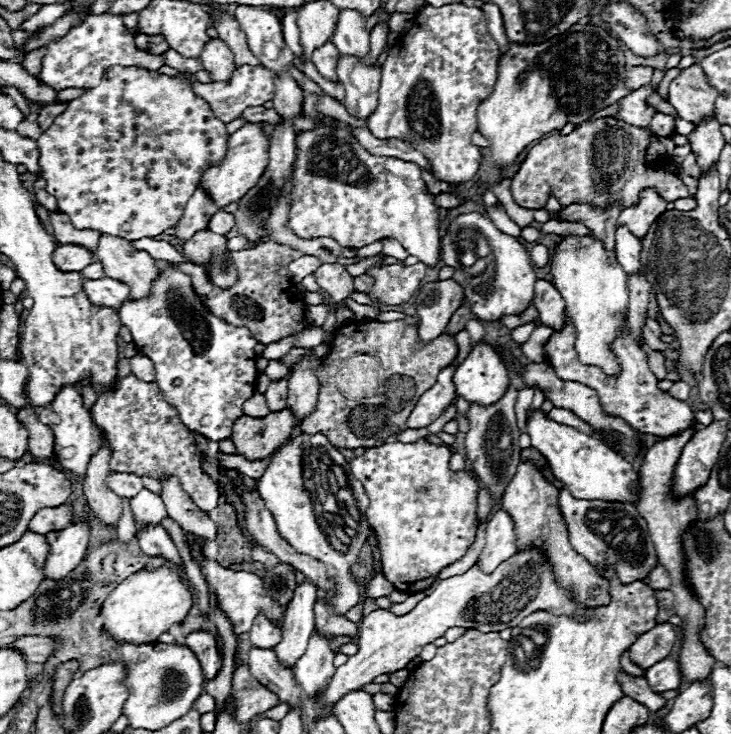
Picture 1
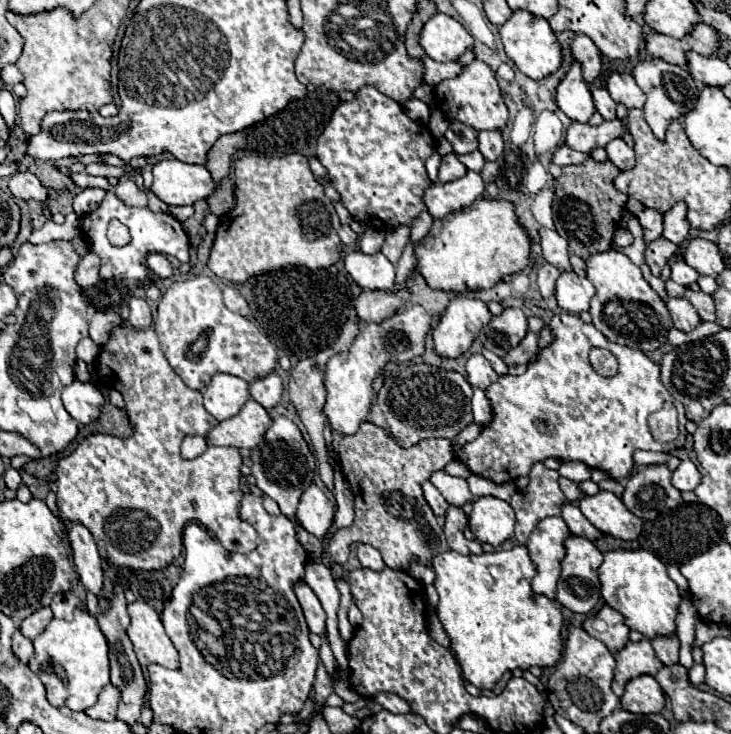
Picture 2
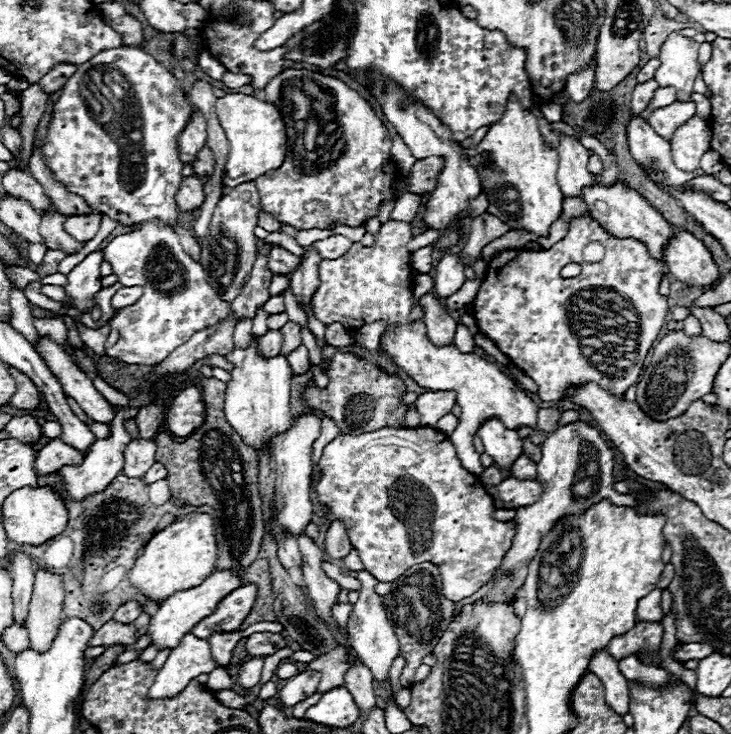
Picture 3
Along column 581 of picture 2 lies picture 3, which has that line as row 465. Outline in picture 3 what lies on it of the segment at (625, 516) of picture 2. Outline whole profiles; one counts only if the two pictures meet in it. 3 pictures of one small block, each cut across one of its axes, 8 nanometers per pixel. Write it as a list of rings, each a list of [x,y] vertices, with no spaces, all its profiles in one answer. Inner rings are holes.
[[[500,418],[484,420],[478,428],[478,436],[486,448],[486,454],[490,454],[502,470],[508,470],[512,460],[522,454],[522,438],[518,430],[506,428]]]

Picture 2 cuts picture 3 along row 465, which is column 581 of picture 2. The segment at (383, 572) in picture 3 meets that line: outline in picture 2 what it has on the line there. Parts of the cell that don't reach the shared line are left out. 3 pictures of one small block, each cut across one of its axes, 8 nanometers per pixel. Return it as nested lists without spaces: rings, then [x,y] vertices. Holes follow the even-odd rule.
[[[556,314],[556,316],[550,320],[550,324],[548,324],[548,326],[552,328],[552,334],[556,334],[556,340],[554,340],[554,342],[552,342],[548,348],[544,348],[544,350],[542,350],[542,354],[538,356],[538,360],[536,360],[534,364],[528,364],[528,368],[526,368],[526,372],[524,372],[522,376],[510,376],[510,374],[508,374],[508,376],[502,376],[498,382],[494,382],[494,384],[490,384],[490,386],[486,388],[486,394],[488,394],[488,398],[490,398],[490,402],[492,402],[492,406],[494,406],[494,418],[492,418],[492,424],[490,424],[490,426],[486,426],[486,428],[482,430],[482,434],[480,434],[480,436],[478,436],[474,442],[466,444],[466,446],[464,446],[464,448],[458,452],[458,458],[460,458],[460,460],[462,460],[462,462],[464,462],[464,464],[466,464],[466,466],[468,466],[468,468],[474,472],[474,474],[478,474],[478,476],[484,476],[484,478],[488,478],[488,480],[492,480],[492,482],[510,482],[510,480],[516,480],[518,476],[526,476],[526,474],[530,472],[530,468],[532,468],[532,464],[534,464],[536,460],[546,460],[546,458],[554,456],[554,458],[558,458],[558,460],[566,460],[566,462],[568,462],[568,460],[580,460],[580,462],[584,462],[584,464],[588,464],[590,468],[600,468],[600,470],[606,470],[606,472],[610,472],[610,474],[612,474],[612,478],[620,480],[620,478],[626,478],[626,476],[632,472],[632,468],[634,468],[634,460],[632,460],[632,454],[634,454],[634,450],[638,450],[638,448],[640,448],[640,450],[654,450],[654,452],[670,452],[670,450],[674,450],[674,448],[678,448],[678,446],[682,446],[682,444],[684,444],[684,438],[686,438],[686,428],[684,428],[684,426],[686,426],[686,422],[688,422],[688,420],[686,420],[686,416],[684,416],[684,406],[682,406],[678,400],[674,400],[674,398],[668,394],[668,390],[666,390],[666,388],[662,386],[662,382],[660,382],[660,368],[658,368],[658,366],[656,366],[656,364],[654,364],[650,358],[646,358],[646,356],[642,354],[642,350],[638,350],[638,348],[630,348],[630,346],[622,346],[622,344],[614,344],[612,340],[606,340],[606,336],[602,336],[602,332],[600,332],[598,328],[594,328],[594,324],[586,324],[586,322],[584,322],[580,316],[576,316],[576,314]],[[592,348],[604,348],[604,350],[608,350],[608,352],[612,352],[612,354],[616,356],[616,360],[618,360],[618,364],[620,364],[620,366],[618,366],[618,368],[620,368],[620,372],[618,372],[614,378],[604,378],[604,376],[600,376],[600,374],[598,374],[598,372],[592,368],[592,364],[590,364],[590,358],[588,358]],[[666,400],[674,400],[674,406],[676,406],[676,410],[678,410],[678,418],[680,418],[680,434],[678,434],[678,440],[674,440],[674,446],[672,446],[672,444],[658,444],[658,440],[650,440],[650,428],[646,428],[646,416],[650,416],[650,412],[656,412],[658,408],[662,408],[662,404],[664,404]]]

